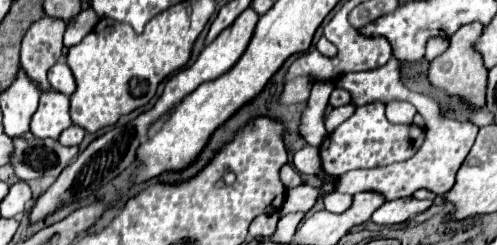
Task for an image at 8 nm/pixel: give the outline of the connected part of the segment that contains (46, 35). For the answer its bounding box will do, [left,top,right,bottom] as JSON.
[20,16,66,92]

